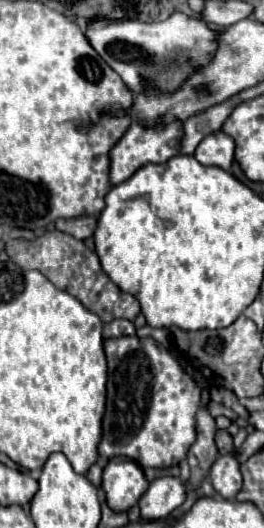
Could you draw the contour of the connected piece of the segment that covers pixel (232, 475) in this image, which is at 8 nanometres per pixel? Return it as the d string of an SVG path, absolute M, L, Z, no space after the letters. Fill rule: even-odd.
M219 455L215 463L211 465L209 479L213 489L223 499L233 499L237 491L241 489L241 473L239 473L239 461L235 455Z

